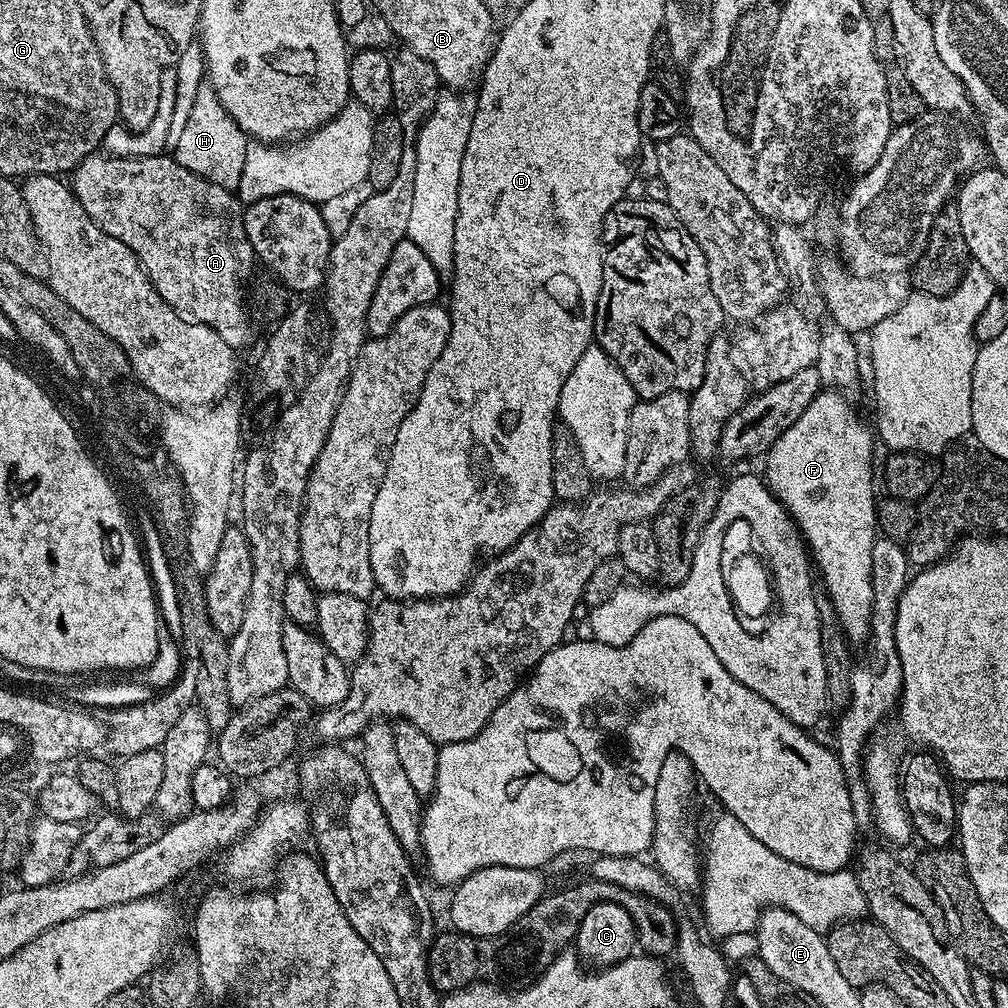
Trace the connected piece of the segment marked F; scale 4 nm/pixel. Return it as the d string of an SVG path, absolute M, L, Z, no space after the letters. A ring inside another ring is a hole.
M828 390L823 393L822 398L817 398L810 402L810 406L806 406L806 410L802 410L802 416L788 430L786 430L766 453L768 461L764 464L764 472L762 471L763 479L766 481L768 488L772 491L773 496L779 500L780 505L788 511L791 516L793 524L800 531L800 535L807 551L810 553L811 563L814 565L815 571L818 573L818 580L824 583L823 591L830 598L830 602L834 606L837 617L840 621L840 628L843 630L845 636L849 641L861 642L867 641L870 636L870 629L872 627L872 606L874 602L874 592L872 586L872 550L874 542L878 538L878 529L876 526L876 505L878 503L878 495L872 489L872 468L868 464L856 465L856 448L860 452L868 452L872 448L872 440L874 444L874 432L871 427L868 428L862 421L856 417L854 409L848 405L847 395L841 394L836 390Z

